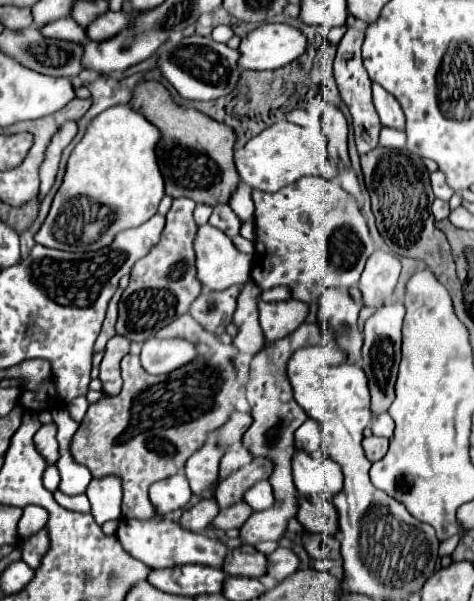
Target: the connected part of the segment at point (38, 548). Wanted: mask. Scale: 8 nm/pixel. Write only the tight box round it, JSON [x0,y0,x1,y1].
[22,529,50,569]

